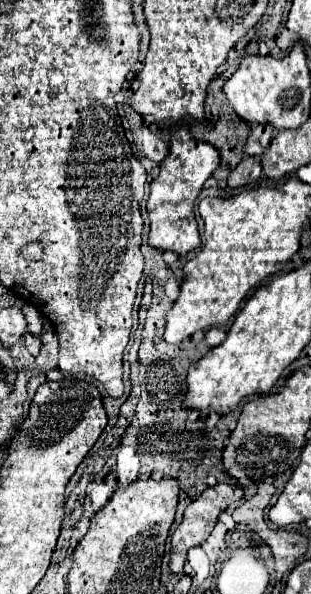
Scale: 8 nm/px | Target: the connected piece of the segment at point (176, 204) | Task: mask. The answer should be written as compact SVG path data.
M180 127L170 141L170 153L160 163L160 175L150 183L148 197L148 219L150 219L150 239L148 243L162 251L174 251L186 255L200 245L200 231L194 217L194 201L204 185L204 181L220 165L220 153L214 145L196 141L188 127Z

